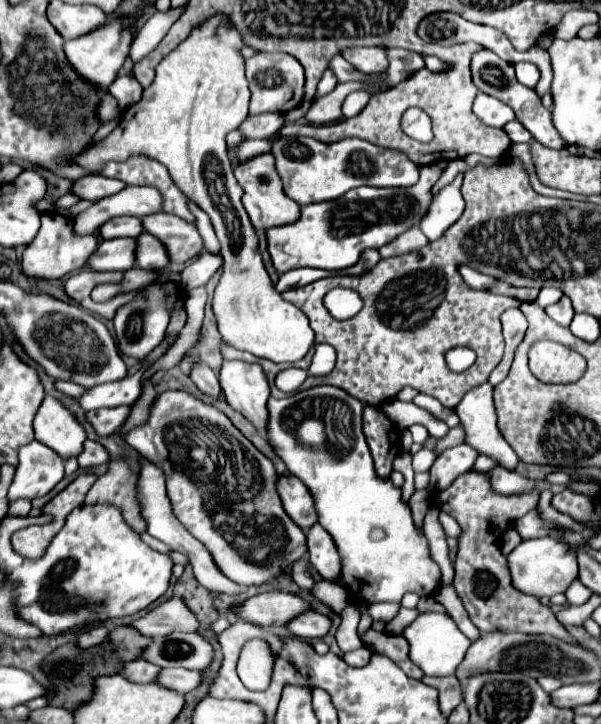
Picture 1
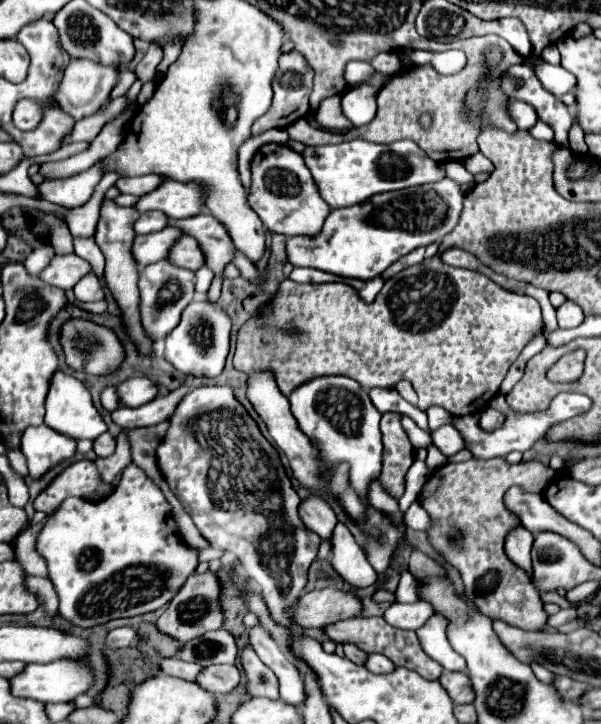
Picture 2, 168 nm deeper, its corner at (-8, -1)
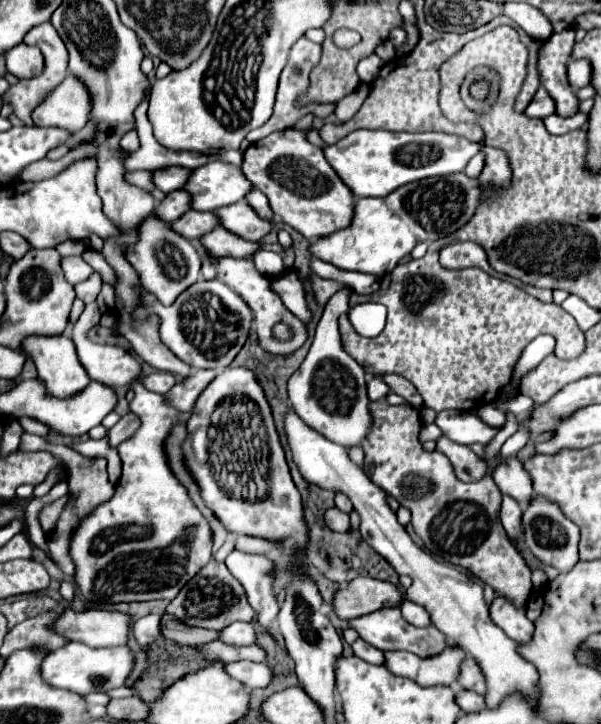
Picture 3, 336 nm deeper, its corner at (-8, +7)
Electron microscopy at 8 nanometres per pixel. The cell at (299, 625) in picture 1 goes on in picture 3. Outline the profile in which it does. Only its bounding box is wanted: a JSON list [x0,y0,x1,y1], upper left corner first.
[348,608,446,658]

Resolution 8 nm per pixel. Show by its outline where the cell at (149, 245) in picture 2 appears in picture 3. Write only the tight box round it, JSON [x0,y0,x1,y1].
[172,210,218,240]

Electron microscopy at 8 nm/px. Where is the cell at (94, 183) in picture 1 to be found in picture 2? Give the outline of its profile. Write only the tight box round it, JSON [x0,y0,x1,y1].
[116,174,162,196]

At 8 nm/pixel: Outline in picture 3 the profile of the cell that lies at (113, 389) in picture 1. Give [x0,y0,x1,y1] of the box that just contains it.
[140,372,176,394]

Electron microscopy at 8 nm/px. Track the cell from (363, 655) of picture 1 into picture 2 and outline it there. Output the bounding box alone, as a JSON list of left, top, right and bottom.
[366,654,396,674]

